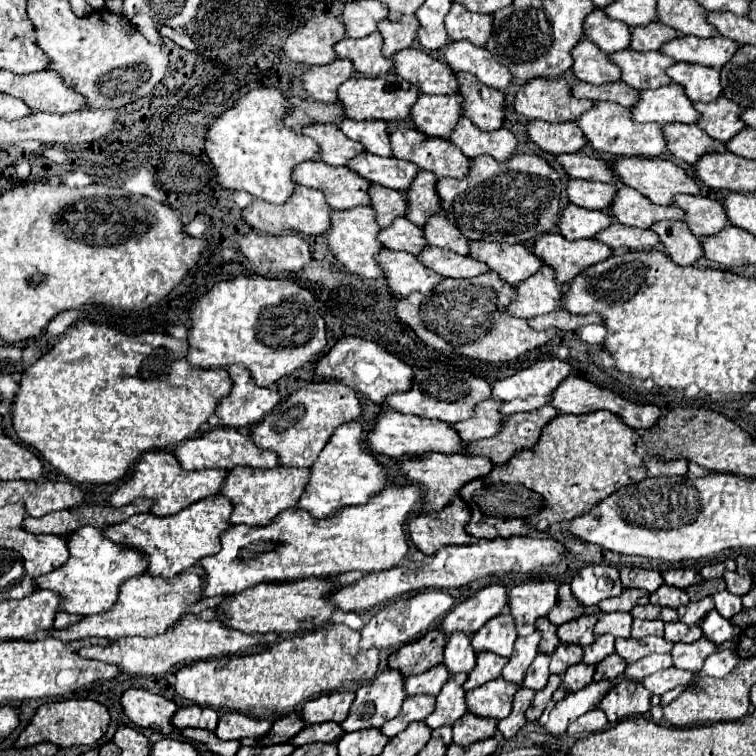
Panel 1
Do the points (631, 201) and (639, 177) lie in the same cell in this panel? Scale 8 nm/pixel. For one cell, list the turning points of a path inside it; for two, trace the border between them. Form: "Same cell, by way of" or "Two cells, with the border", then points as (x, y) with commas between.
Two cells, with the border (619, 184), (634, 188), (634, 191), (639, 192), (646, 199), (649, 199), (650, 203), (657, 206), (667, 207), (674, 205)

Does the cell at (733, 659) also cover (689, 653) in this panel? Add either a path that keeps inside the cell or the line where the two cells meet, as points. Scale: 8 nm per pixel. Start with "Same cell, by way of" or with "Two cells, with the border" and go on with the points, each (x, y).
Two cells, with the border (698, 673), (703, 669), (705, 660), (709, 656), (712, 656), (715, 652), (720, 652), (721, 650), (726, 649), (736, 649)

